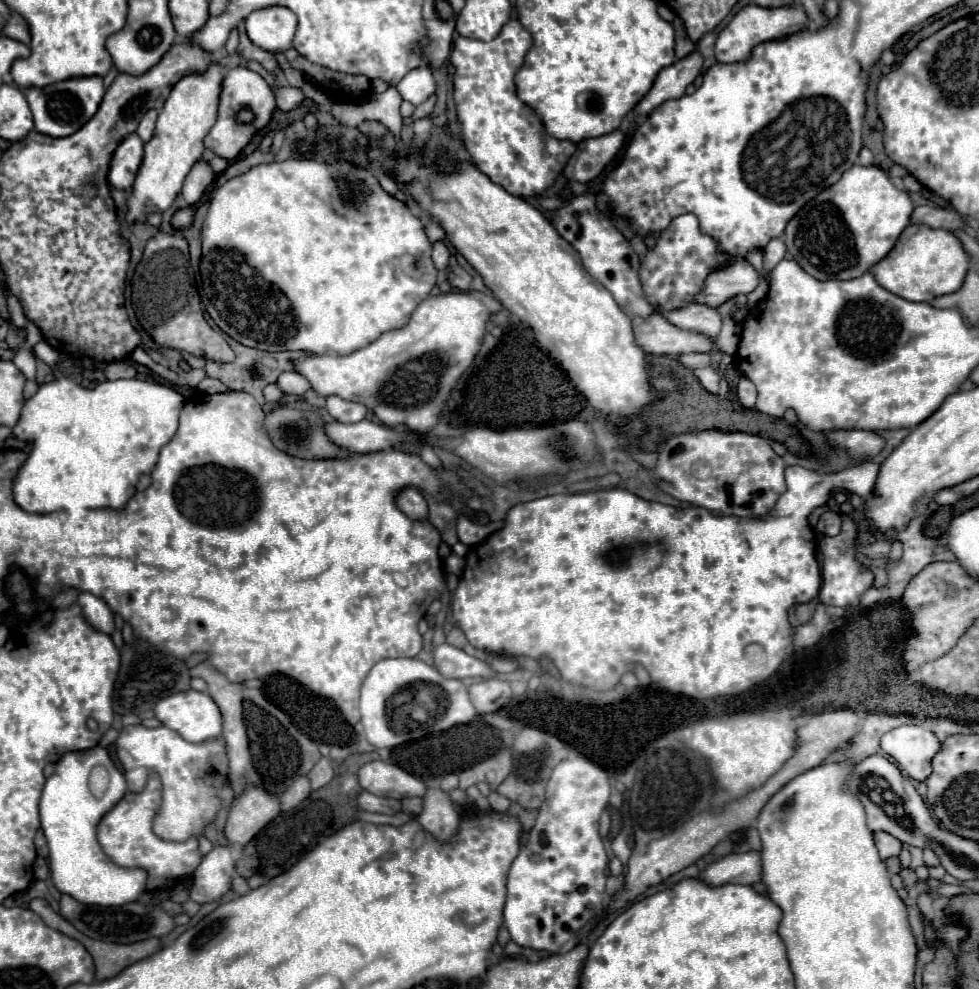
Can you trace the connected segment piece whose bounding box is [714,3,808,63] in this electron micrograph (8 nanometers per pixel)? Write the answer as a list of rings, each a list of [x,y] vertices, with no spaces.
[[[754,3],[742,7],[732,21],[722,29],[722,33],[716,39],[716,61],[718,63],[734,63],[734,61],[746,61],[746,57],[750,57],[752,47],[762,43],[762,41],[778,41],[778,39],[786,39],[788,35],[806,29],[808,25],[808,17],[804,13],[804,7],[800,3],[796,5],[788,5],[788,7],[776,7],[776,9],[766,9],[766,7],[756,7]]]

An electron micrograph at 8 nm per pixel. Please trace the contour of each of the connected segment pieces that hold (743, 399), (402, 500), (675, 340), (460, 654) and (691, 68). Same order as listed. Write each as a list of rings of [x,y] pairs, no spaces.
[[[740,375],[740,381],[738,381],[738,385],[736,385],[736,393],[738,393],[740,403],[742,403],[744,407],[752,409],[752,407],[756,405],[756,387],[754,387],[754,383],[752,383],[748,377]]]
[[[404,489],[398,499],[396,499],[398,507],[410,517],[410,519],[416,519],[416,521],[424,521],[428,519],[428,503],[426,499],[422,497],[420,491],[416,489]]]
[[[652,313],[648,319],[634,317],[636,343],[652,355],[684,355],[684,353],[710,353],[714,341],[704,333],[690,333],[688,329],[678,329],[670,325],[660,313]]]
[[[442,643],[440,647],[432,649],[434,657],[434,667],[444,675],[444,677],[490,677],[490,669],[484,661],[478,661],[476,657],[466,655],[462,649],[456,649],[448,643]]]
[[[692,51],[684,59],[676,61],[670,67],[664,67],[662,73],[658,73],[650,93],[636,105],[636,113],[650,113],[654,107],[668,99],[678,99],[684,95],[686,87],[700,75],[704,57],[698,51]]]

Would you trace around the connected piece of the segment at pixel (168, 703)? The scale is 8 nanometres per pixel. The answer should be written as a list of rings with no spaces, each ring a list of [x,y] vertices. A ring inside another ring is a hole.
[[[186,691],[164,697],[154,707],[156,719],[168,729],[174,729],[190,743],[204,743],[218,739],[222,733],[222,715],[208,693]]]

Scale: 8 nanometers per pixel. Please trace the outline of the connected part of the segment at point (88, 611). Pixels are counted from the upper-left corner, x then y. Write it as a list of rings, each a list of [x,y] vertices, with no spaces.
[[[80,593],[80,607],[84,611],[84,617],[88,623],[102,631],[102,633],[112,633],[114,631],[114,615],[110,607],[96,595],[92,593]]]

